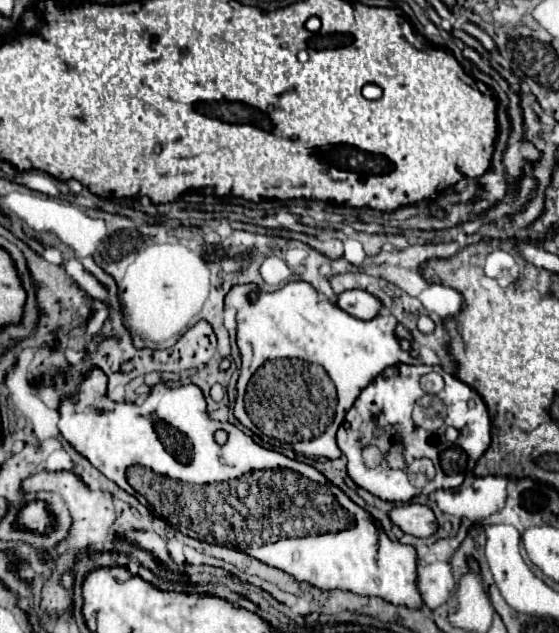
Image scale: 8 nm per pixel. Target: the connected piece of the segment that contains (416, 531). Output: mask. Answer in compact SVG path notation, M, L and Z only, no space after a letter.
M404 503L388 511L388 517L404 533L414 537L428 537L436 531L436 517L430 507L420 503Z

